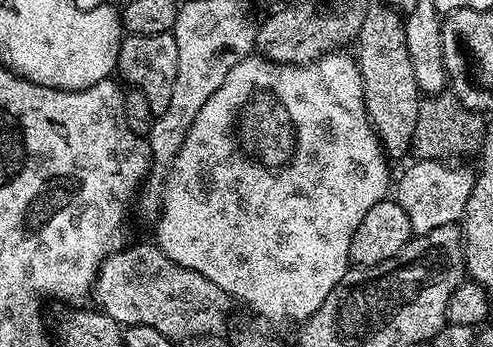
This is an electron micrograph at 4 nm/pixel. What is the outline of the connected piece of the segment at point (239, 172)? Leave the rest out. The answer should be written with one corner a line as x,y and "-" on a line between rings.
343,51
326,52
322,57
308,63
308,65
279,64
276,61
268,60
263,55
252,55
241,59
229,71
229,75
225,75
225,81
221,83
221,87
217,87
217,91
213,91
213,95
209,95
209,99
201,107
201,111
197,111
197,117
193,119
193,127
189,127
189,131
185,135
185,141
181,143
181,149
177,151
171,168
167,171
167,180
163,183
163,207
159,211
158,221
154,222
153,225
153,229
155,229
154,244
158,245
159,250
166,257
173,259
173,263
177,263
181,267
189,267
193,271
205,275
205,279
217,283
217,287
221,287
221,291
225,291
230,298
235,299
237,297
239,300
245,301
247,304
252,305
261,316
268,317
271,321
302,323
315,314
317,307
321,307
321,303
325,303
325,295
329,295
329,291
333,291
333,287
337,287
337,283
341,283
341,279
347,274
347,270
351,265
349,239
353,239
353,231
357,231
357,223
361,223
361,219
365,219
365,211
369,211
369,207
373,207
373,203
382,201
388,196
389,186
393,181
393,173
391,177
390,171
387,170
389,158
384,153
383,145
379,142
379,137
375,133
375,128
371,125
371,120
367,114
367,107
363,98
363,80
359,74
356,58
352,54
350,57
347,53
339,52

